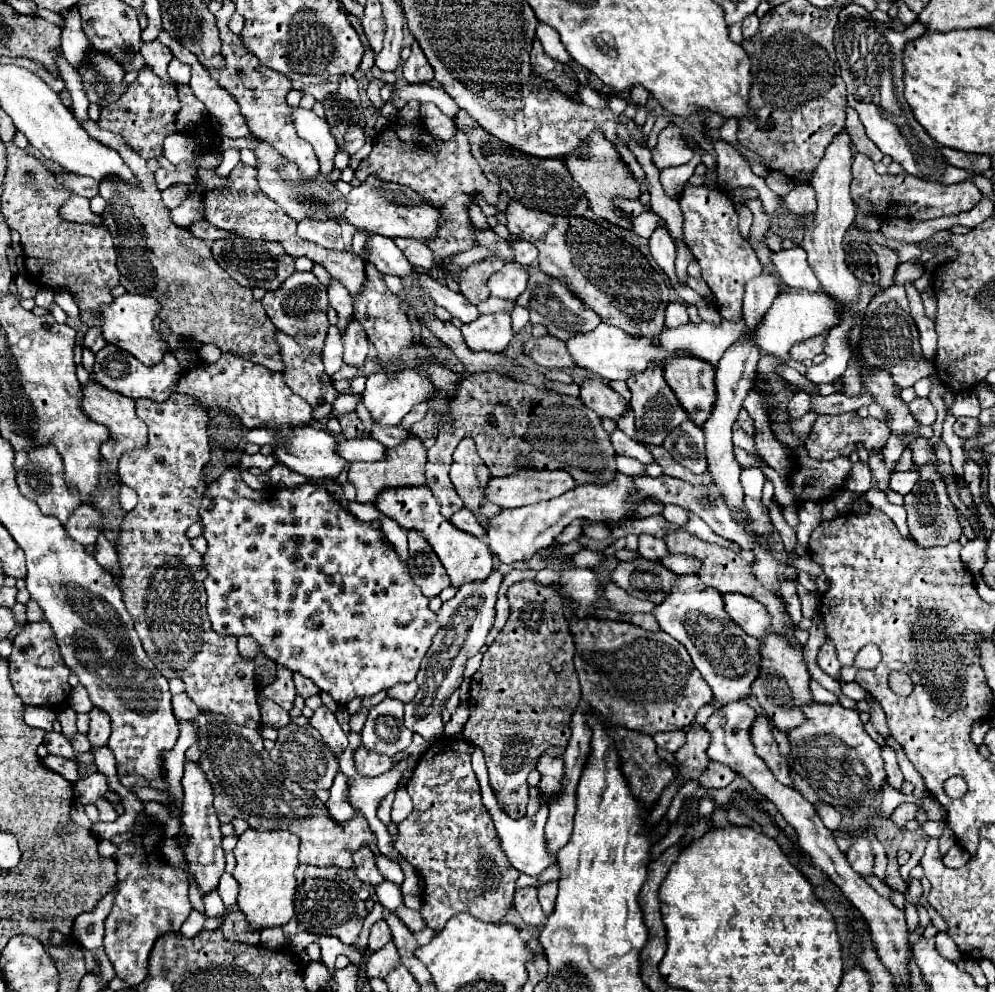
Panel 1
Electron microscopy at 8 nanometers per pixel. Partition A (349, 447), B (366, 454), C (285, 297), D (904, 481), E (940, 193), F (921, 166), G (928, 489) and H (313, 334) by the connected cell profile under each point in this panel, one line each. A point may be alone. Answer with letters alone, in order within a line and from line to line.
A B
C H
D
E
F
G

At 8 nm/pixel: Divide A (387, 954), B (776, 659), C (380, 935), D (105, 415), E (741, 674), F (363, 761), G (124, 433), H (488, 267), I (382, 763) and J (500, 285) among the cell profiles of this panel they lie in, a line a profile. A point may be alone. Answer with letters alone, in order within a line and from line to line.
A
B
C
D G
E
F I
H
J

